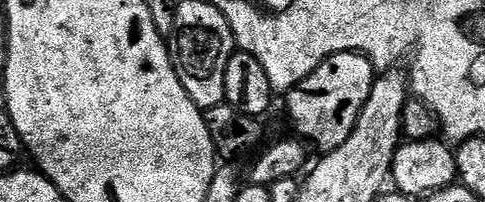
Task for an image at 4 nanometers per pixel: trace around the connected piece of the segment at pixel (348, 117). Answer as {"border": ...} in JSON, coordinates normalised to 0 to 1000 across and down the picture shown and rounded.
{"border":[[[742,252],[724,262],[693,262],[662,307],[625,411],[596,446],[596,579],[604,594],[610,673],[639,723],[656,718],[662,748],[676,748],[715,708],[715,668],[732,649],[732,609],[740,609],[740,550],[748,550],[748,510],[757,510],[757,470],[765,470],[765,431],[773,396],[773,347],[761,287]]]}

